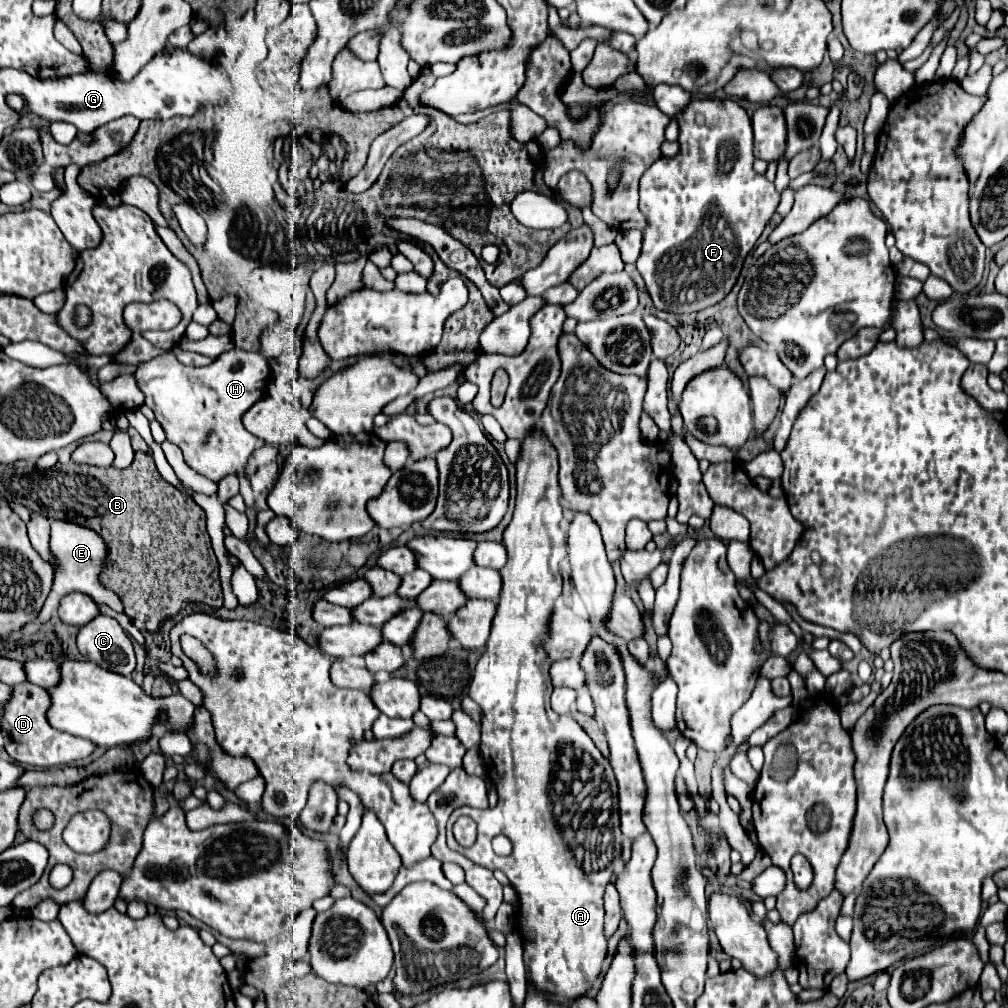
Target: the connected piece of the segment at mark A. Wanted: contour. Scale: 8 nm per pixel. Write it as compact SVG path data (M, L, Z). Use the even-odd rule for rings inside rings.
M529 432L517 462L517 504L513 520L503 534L509 560L501 570L503 590L497 616L489 644L477 662L469 686L469 698L483 710L481 756L489 780L497 786L499 802L489 810L467 806L453 810L447 822L447 844L451 850L485 868L501 870L511 880L521 900L517 920L521 936L525 938L525 968L539 990L555 992L563 1006L569 1006L597 980L607 952L607 938L603 936L603 892L613 876L611 864L619 856L619 844L617 834L611 840L603 840L595 832L591 836L575 830L575 822L561 822L561 818L555 818L549 798L549 788L559 766L559 752L565 744L577 746L591 756L597 754L597 748L582 727L569 716L555 714L549 706L553 692L549 668L553 662L541 644L549 636L553 606L561 596L559 560L567 554L565 532L559 526L563 508L559 504L557 470L557 450L545 436ZM459 816L471 816L477 822L477 842L471 848L459 846L453 838L451 828ZM497 834L511 840L511 856L503 858L493 852L491 840Z

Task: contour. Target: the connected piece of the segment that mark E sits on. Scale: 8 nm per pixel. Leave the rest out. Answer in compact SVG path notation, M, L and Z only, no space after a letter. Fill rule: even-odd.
M55 520L55 522L51 522L51 548L53 548L53 554L57 556L55 582L51 586L51 592L49 592L39 616L33 622L35 628L43 626L53 616L53 612L59 606L59 598L65 596L65 592L75 592L75 590L89 594L97 604L109 604L115 612L123 612L123 604L121 604L119 596L115 592L105 590L105 586L101 586L101 582L99 582L103 560L107 556L107 548L105 548L105 542L101 540L101 536L97 536L89 528L81 528L77 524Z

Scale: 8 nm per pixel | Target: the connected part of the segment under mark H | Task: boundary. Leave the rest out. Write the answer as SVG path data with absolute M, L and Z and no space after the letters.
M269 326L261 336L259 352L245 352L245 350L233 348L221 354L219 358L215 358L209 366L201 366L201 368L185 366L173 354L157 356L149 362L137 364L137 370L133 376L137 380L139 390L145 394L145 404L155 412L155 418L163 426L167 440L181 448L185 464L189 468L193 468L195 472L199 472L201 476L213 482L219 482L227 474L243 472L247 458L253 454L253 450L263 446L263 440L253 438L245 430L241 416L251 408L251 404L263 398L265 388L267 388L267 376L269 376L269 360L279 358L285 352L287 344L289 344L289 336L281 334L279 330L273 332L273 328Z

